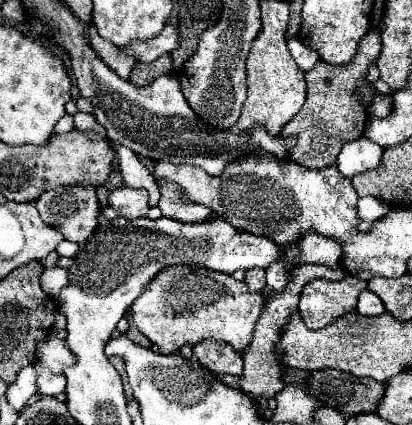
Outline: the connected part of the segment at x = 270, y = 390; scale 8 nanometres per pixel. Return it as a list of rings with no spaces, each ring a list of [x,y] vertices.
[[[299,265],[295,269],[295,275],[291,279],[291,283],[287,285],[285,291],[281,293],[269,293],[267,295],[267,305],[255,325],[255,333],[253,333],[253,341],[249,343],[249,347],[243,351],[243,363],[245,363],[245,371],[241,375],[241,381],[239,381],[239,387],[247,393],[247,395],[253,395],[253,397],[271,397],[275,395],[277,391],[283,389],[283,379],[281,379],[281,361],[277,359],[275,355],[275,343],[279,341],[279,333],[281,333],[281,327],[287,323],[287,317],[297,311],[297,303],[299,303],[299,295],[303,291],[303,287],[313,281],[313,279],[331,279],[331,281],[339,281],[343,279],[347,273],[343,267],[337,267],[337,269],[329,269],[325,265]]]

